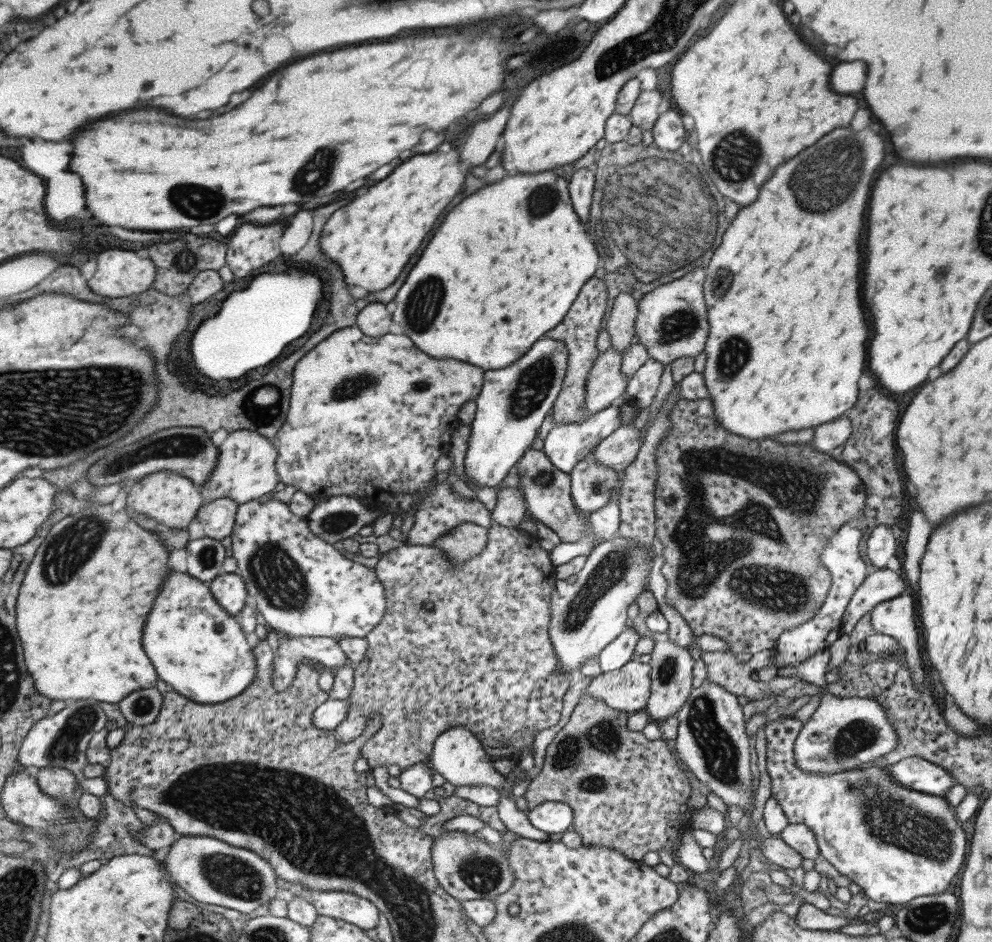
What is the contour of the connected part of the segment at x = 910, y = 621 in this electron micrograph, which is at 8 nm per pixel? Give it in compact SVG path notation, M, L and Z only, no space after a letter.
M900 594L895 598L875 605L868 613L868 621L876 633L891 636L898 642L902 656L910 674L913 688L924 689L923 671L919 659L919 642L915 620L913 619L913 599Z

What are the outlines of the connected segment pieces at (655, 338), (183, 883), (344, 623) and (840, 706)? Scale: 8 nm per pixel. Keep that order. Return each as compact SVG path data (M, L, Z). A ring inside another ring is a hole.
M695 268L673 282L653 288L651 292L643 294L641 300L636 301L634 342L645 347L648 358L666 365L683 356L693 358L705 348L709 326L707 309L703 301L703 284L705 284L705 270Z
M177 834L168 847L162 867L169 881L205 906L222 906L247 914L259 905L268 904L276 893L274 870L249 849L237 848L210 836Z
M257 499L238 504L231 528L231 552L235 558L235 574L245 583L249 600L263 616L268 629L293 636L364 638L380 621L385 610L381 583L372 568L351 561L336 551L331 542L323 542L307 528L305 518L293 515L288 505L277 499L263 503Z
M823 693L819 706L801 725L793 741L795 767L811 775L831 775L859 768L889 754L896 746L894 728L873 698L836 697Z

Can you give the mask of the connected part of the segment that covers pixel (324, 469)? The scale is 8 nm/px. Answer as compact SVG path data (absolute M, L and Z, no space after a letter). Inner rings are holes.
M348 324L345 328L329 334L329 338L321 340L321 344L317 344L313 350L307 352L307 356L303 356L292 370L292 381L290 384L289 410L285 420L277 429L275 435L269 440L276 447L277 456L274 467L277 473L278 482L284 485L291 485L307 494L314 502L326 499L331 496L347 495L358 498L365 504L372 504L373 507L382 508L385 513L391 514L393 517L407 518L407 510L412 504L416 504L417 498L422 499L416 504L416 511L413 514L413 526L406 534L406 545L431 545L437 538L443 536L450 528L465 522L472 522L480 527L489 528L493 521L490 512L483 507L483 504L477 499L467 500L459 494L453 492L451 485L447 480L441 482L435 481L434 464L437 459L446 453L447 447L450 445L452 432L460 425L457 419L457 412L467 401L475 399L482 387L482 378L484 370L471 364L459 362L459 360L433 360L424 352L417 349L411 340L403 334L389 334L378 338L370 338L363 335L355 324Z

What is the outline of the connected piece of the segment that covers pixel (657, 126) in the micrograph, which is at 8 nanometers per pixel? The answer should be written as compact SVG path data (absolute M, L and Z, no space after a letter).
M668 108L659 115L650 130L653 138L651 144L665 151L679 148L687 137L681 123L681 114L675 108Z

